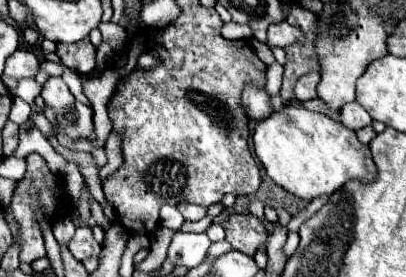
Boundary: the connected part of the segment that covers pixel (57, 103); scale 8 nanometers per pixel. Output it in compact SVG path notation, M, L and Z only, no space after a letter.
M47 78L41 88L41 96L49 106L55 108L57 122L71 140L87 138L87 134L93 130L93 110L73 98L63 78Z

